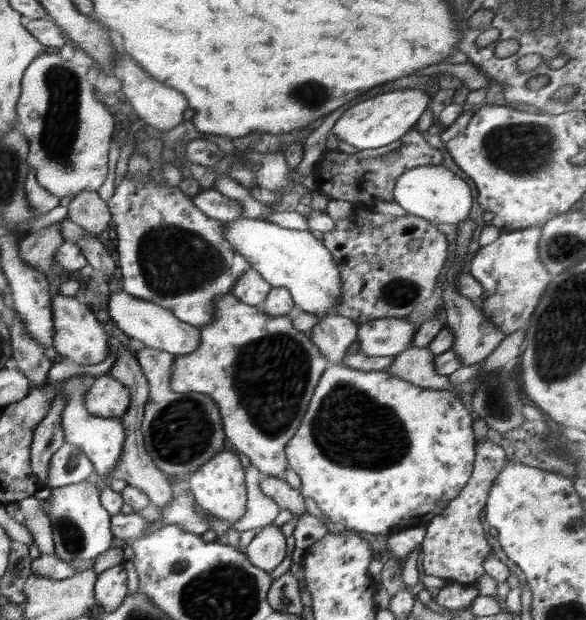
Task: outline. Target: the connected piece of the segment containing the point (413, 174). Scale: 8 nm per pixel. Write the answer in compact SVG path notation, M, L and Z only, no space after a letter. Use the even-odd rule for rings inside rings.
M444 165L421 166L402 173L393 189L394 201L416 217L422 217L432 224L454 223L465 220L470 215L472 194L470 186Z

